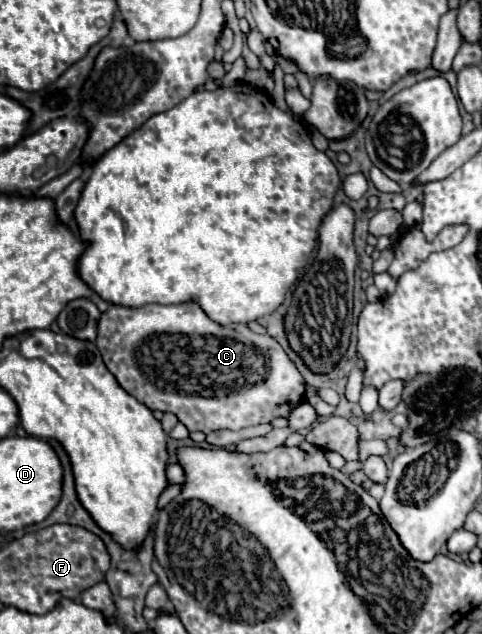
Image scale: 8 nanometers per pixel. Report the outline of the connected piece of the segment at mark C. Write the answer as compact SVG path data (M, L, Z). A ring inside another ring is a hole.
M197 303L143 305L139 309L111 305L99 319L95 345L107 369L129 395L151 411L177 415L189 431L207 435L221 429L237 431L251 425L273 423L277 417L289 419L291 411L305 401L305 379L277 339L253 333L243 323L219 325L211 321Z

